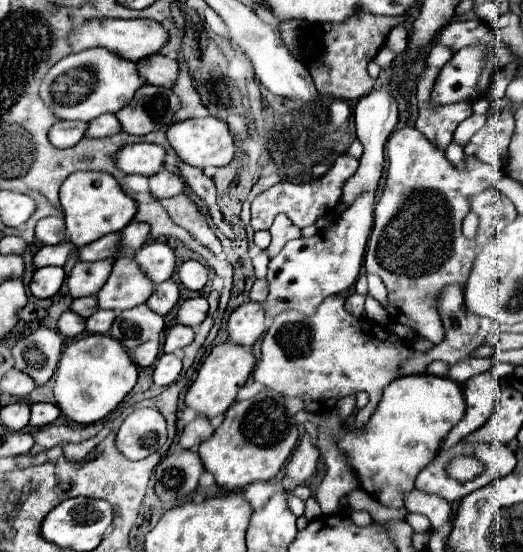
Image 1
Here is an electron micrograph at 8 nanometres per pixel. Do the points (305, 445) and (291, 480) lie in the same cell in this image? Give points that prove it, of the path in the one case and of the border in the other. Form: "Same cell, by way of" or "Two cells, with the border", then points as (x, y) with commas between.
Same cell, by way of (296, 474)

